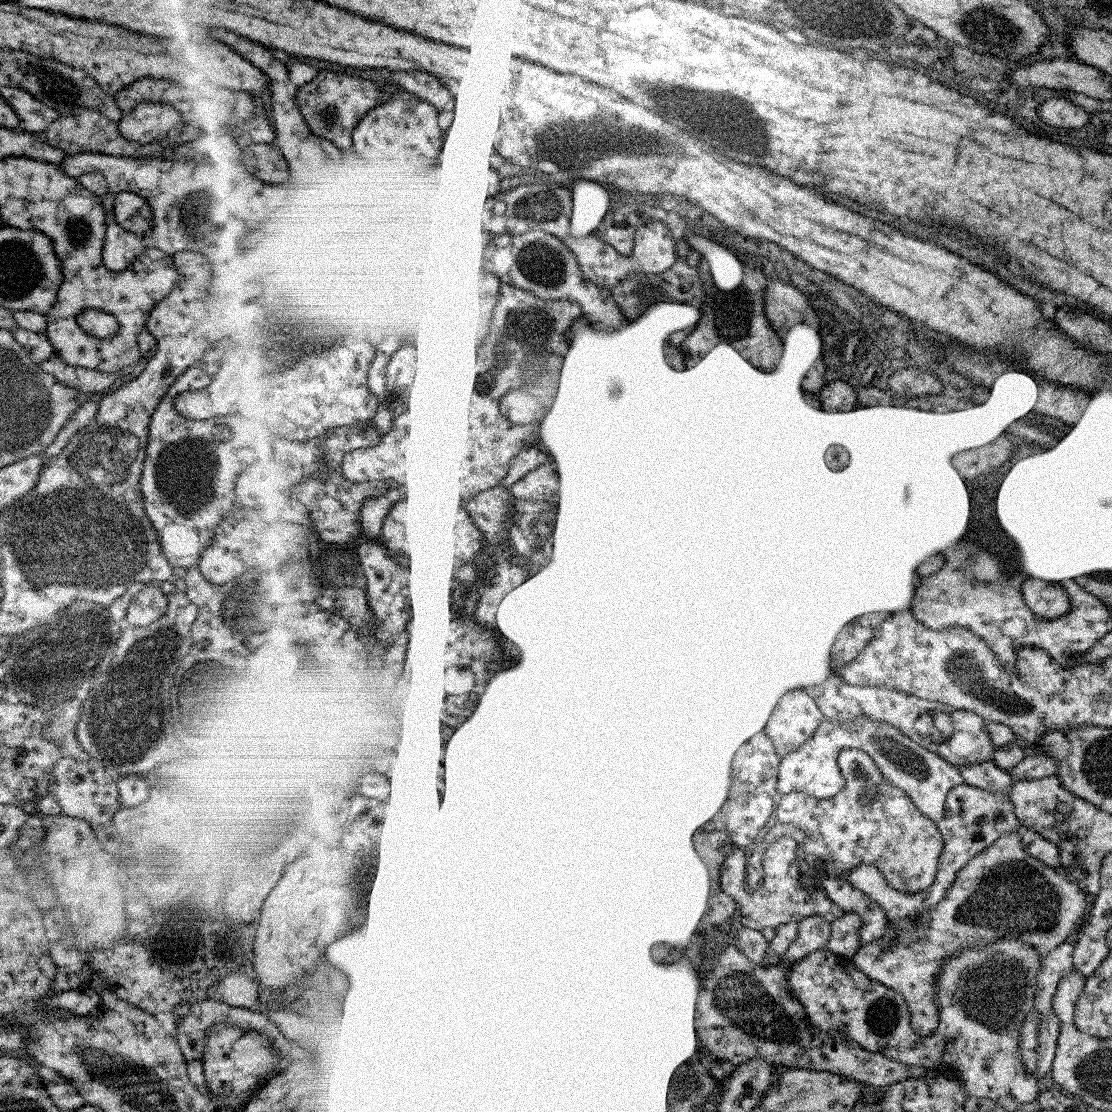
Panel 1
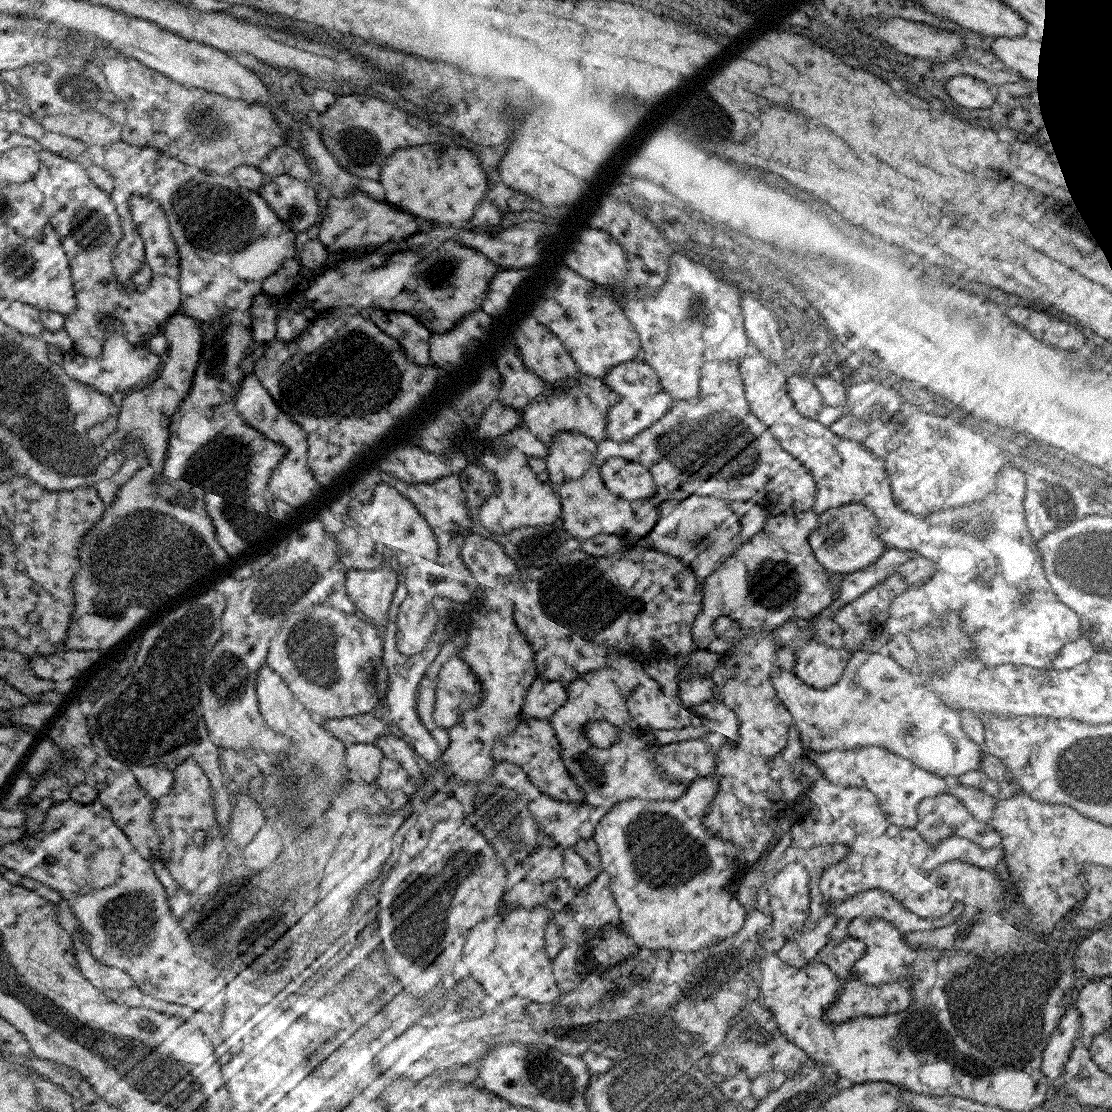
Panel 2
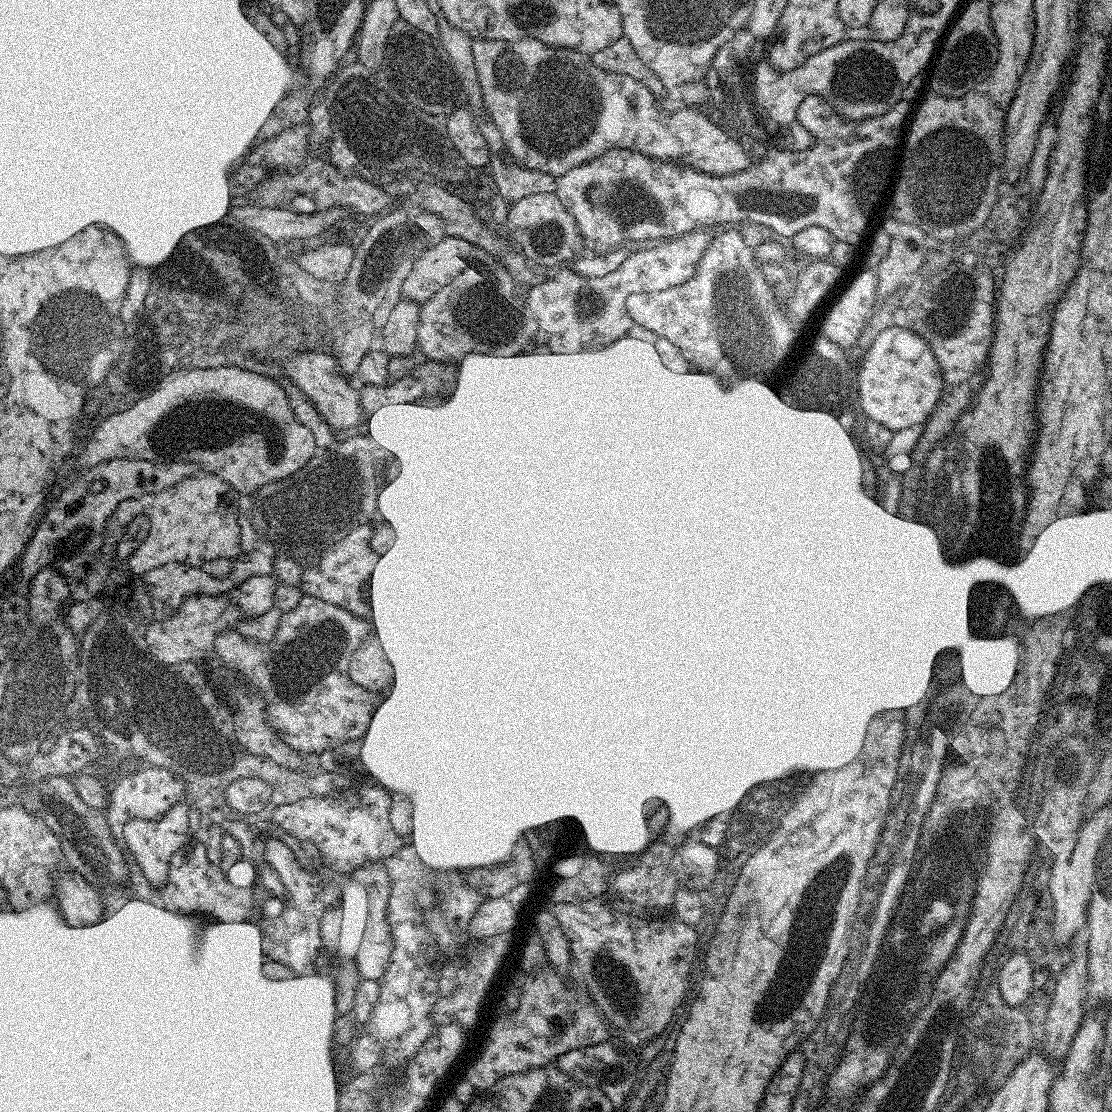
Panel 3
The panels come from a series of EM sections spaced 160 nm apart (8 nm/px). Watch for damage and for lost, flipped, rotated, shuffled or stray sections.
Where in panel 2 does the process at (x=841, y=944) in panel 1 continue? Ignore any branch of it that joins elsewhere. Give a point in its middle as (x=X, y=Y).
(x=840, y=959)

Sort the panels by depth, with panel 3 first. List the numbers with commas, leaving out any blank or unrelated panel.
3, 2, 1

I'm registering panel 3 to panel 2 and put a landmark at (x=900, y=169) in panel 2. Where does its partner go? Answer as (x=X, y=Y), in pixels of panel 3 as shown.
(x=934, y=936)

